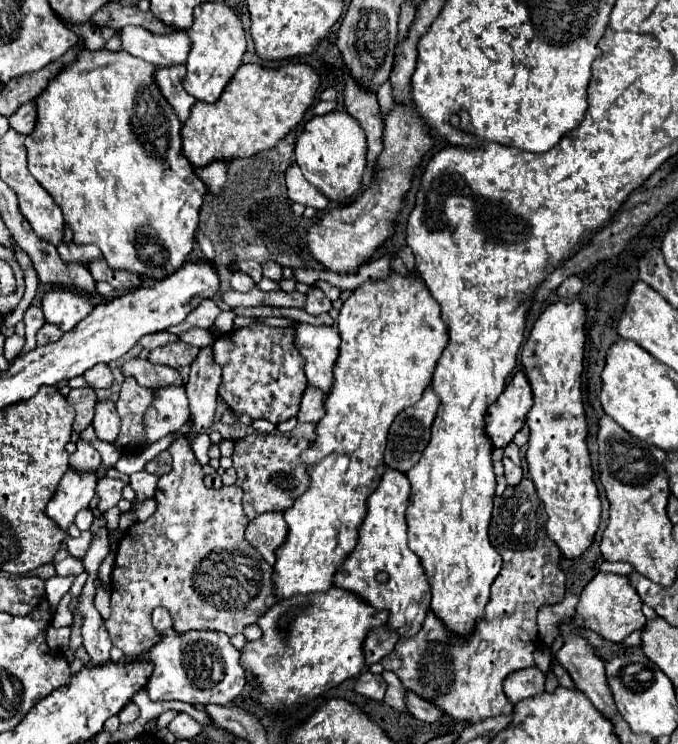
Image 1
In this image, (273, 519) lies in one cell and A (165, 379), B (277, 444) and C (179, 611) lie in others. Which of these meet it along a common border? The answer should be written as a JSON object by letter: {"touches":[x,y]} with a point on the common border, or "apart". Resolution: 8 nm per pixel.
{"A":"apart","B":{"touches":[265,512]},"C":{"touches":[254,547]}}

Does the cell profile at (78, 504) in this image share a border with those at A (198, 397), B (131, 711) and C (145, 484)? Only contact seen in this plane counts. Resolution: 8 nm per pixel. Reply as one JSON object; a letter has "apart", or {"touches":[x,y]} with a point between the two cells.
{"A":"apart","B":"apart","C":"apart"}

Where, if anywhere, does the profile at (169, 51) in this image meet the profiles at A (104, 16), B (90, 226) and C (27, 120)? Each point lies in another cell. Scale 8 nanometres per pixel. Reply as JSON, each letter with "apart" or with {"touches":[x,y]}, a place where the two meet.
{"A":{"touches":[142,27]},"B":{"touches":[137,57]},"C":"apart"}

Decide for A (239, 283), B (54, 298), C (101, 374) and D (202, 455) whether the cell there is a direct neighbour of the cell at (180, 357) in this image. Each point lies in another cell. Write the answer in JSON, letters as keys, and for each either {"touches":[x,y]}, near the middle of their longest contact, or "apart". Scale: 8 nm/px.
{"A":"apart","B":"apart","C":"apart","D":"apart"}

